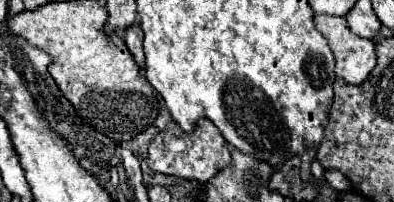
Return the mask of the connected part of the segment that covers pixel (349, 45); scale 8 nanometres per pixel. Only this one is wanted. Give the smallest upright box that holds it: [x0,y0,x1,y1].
[315,16,377,84]

